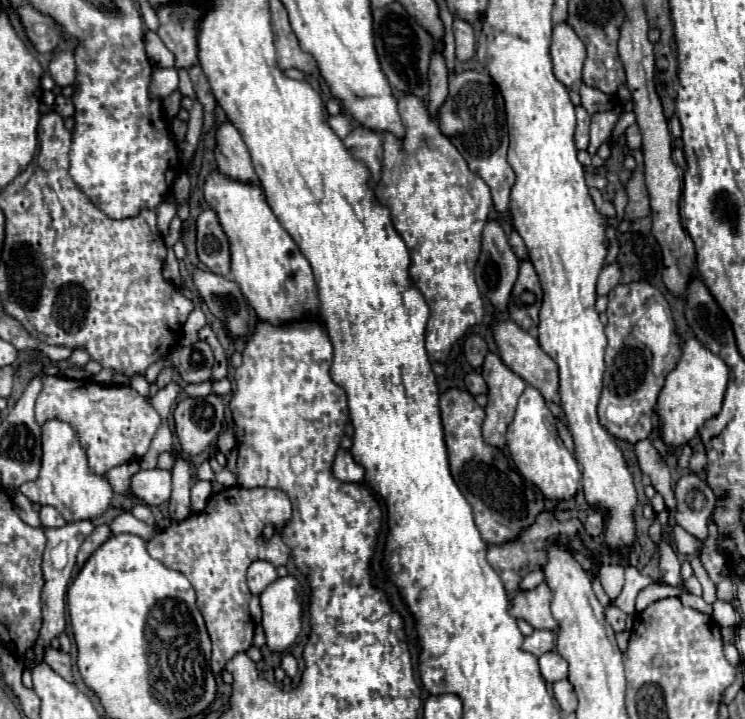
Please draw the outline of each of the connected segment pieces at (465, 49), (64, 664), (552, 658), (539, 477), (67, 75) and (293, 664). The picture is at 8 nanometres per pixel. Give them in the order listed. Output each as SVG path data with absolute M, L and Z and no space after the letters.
M454 18L454 38L456 38L456 58L458 60L470 60L476 52L476 38L474 30L466 20Z
M48 648L48 656L44 656L44 662L46 662L56 674L60 674L64 680L74 682L74 676L72 676L72 662L70 662L70 656L68 656L66 652Z
M546 652L544 656L538 658L538 664L540 664L540 674L546 682L556 682L556 680L562 680L568 676L568 664L566 660L558 654L558 652Z
M528 386L522 392L516 406L514 422L508 426L506 440L518 472L524 476L526 482L534 484L544 494L544 498L554 502L574 498L580 484L580 468L574 456L566 450L562 440L558 438L558 432L554 428L554 416L546 408L546 400L536 388Z
M56 52L50 62L50 74L58 86L70 86L76 80L74 52Z
M285 654L280 662L280 667L288 677L293 678L298 672L298 663L291 654Z

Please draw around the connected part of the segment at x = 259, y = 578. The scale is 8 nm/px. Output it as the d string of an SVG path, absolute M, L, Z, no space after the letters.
M256 560L248 568L248 588L252 594L260 594L276 578L278 578L276 568L270 562Z

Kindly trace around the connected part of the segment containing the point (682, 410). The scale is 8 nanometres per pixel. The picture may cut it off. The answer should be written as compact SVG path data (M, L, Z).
M688 338L682 348L682 356L676 368L666 376L666 382L660 390L656 412L662 424L662 438L670 446L678 446L694 438L698 428L714 418L722 408L722 398L728 384L728 366L724 360L710 352L698 338Z

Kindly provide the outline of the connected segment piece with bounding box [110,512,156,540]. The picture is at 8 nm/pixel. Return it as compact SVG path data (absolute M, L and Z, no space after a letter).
M122 512L120 516L114 518L114 522L110 524L112 528L112 534L122 534L122 532L128 532L128 534L136 534L136 536L142 536L144 540L150 540L154 534L156 534L156 528L136 520L130 512Z

